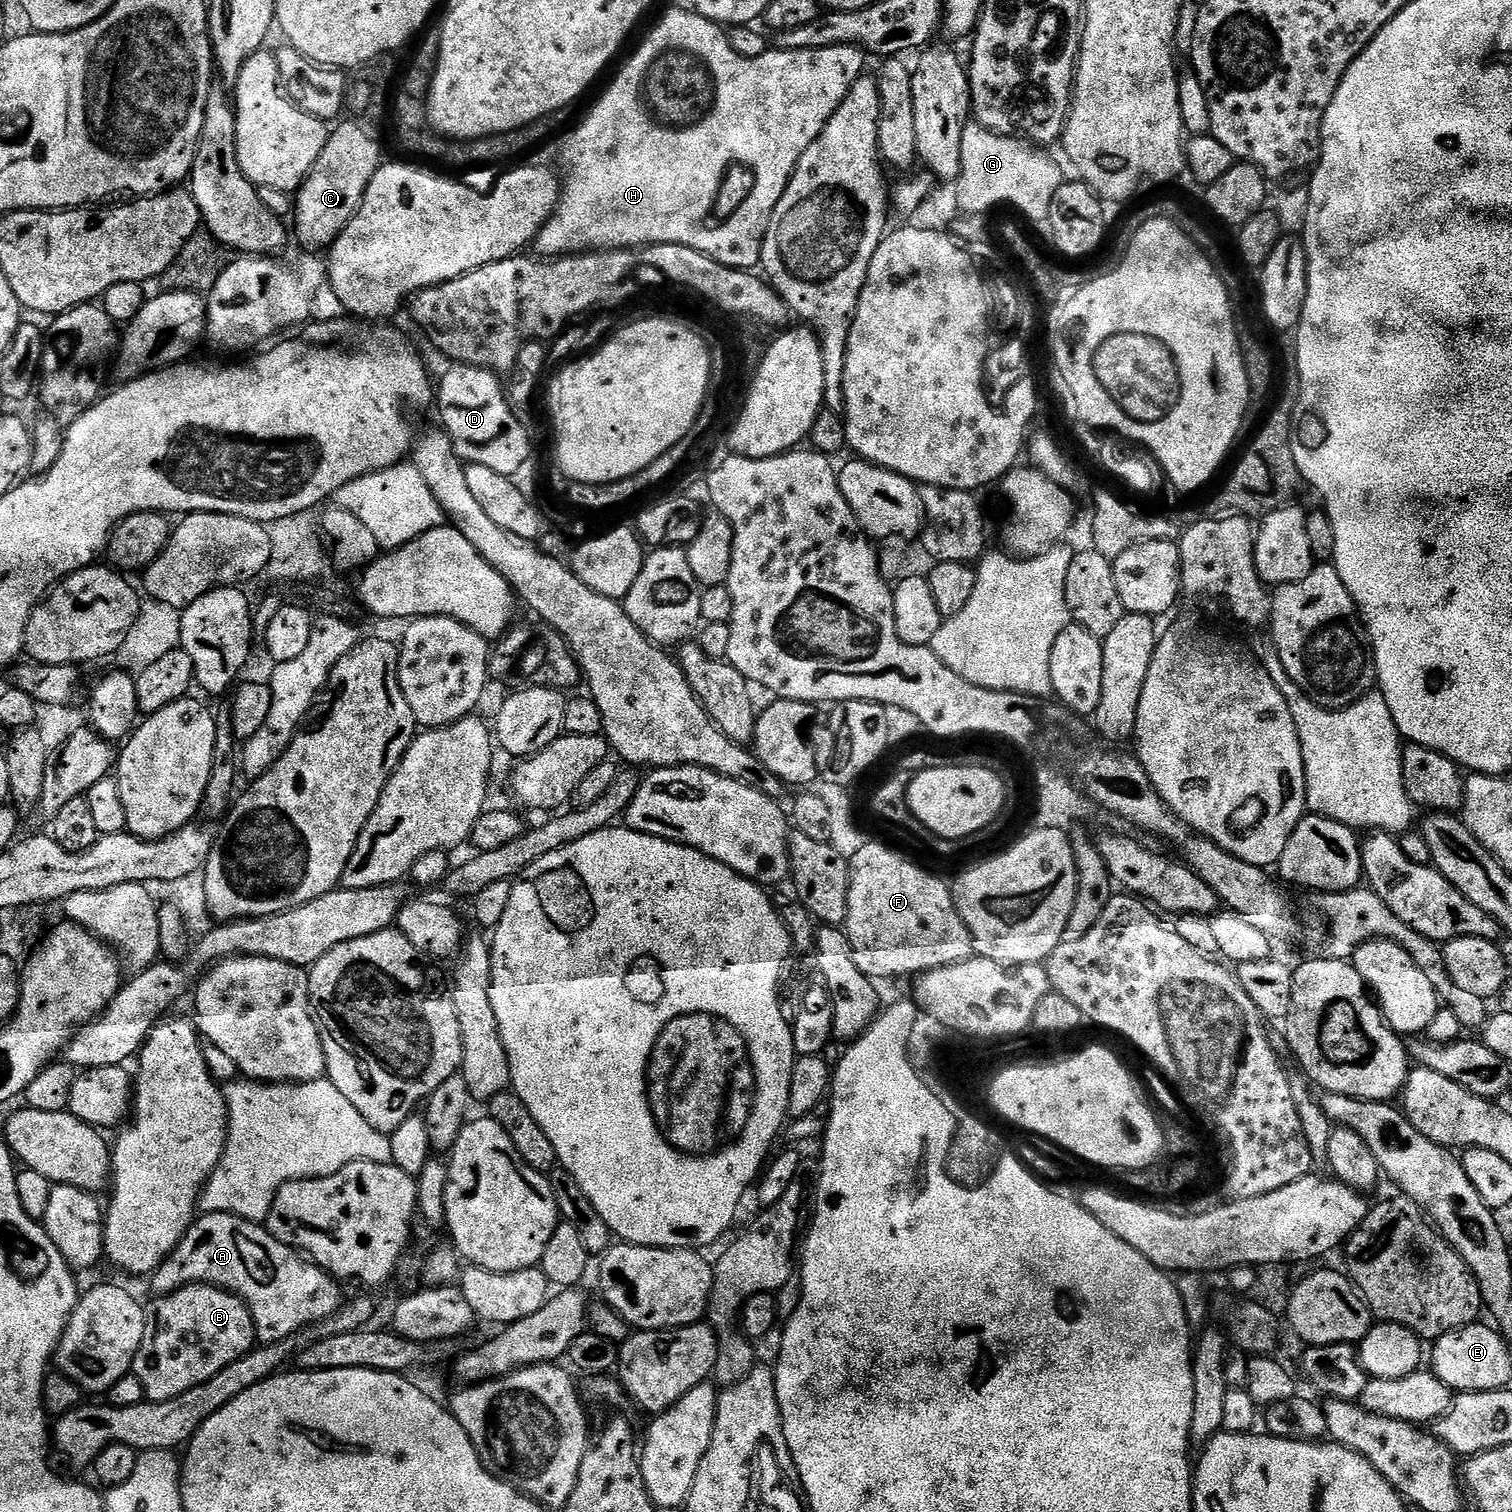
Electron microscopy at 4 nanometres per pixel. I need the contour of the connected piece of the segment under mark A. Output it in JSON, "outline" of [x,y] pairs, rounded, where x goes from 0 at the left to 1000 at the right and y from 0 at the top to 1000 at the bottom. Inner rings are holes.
{"outline":[[[136,802],[130,804],[119,823],[103,838],[103,841],[100,842],[100,847],[100,856],[103,858],[111,857],[126,849],[140,849],[143,852],[148,853],[149,854],[153,854],[161,860],[162,864],[167,870],[169,886],[172,889],[181,889],[192,882],[199,881],[206,876],[218,872],[218,869],[221,869],[226,862],[226,850],[214,839],[210,839],[199,829],[184,821],[177,812],[149,802]]]}

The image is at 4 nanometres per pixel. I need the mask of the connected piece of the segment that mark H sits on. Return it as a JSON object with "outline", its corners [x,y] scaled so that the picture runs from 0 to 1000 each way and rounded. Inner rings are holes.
{"outline":[[[444,5],[431,19],[431,22],[421,32],[421,35],[413,42],[413,46],[407,50],[407,54],[397,63],[397,67],[392,71],[392,75],[381,85],[381,88],[376,93],[373,98],[373,111],[378,114],[372,119],[370,132],[368,135],[365,144],[358,149],[354,155],[353,164],[358,170],[367,171],[378,169],[380,167],[393,167],[403,164],[423,165],[429,161],[446,160],[456,163],[470,171],[472,171],[481,177],[497,179],[503,175],[503,169],[505,162],[505,155],[512,136],[520,126],[521,119],[525,115],[530,102],[540,93],[541,89],[549,81],[552,73],[557,70],[562,57],[568,50],[572,50],[572,35],[565,29],[549,30],[544,33],[509,33],[504,38],[491,38],[485,30],[483,30],[481,21],[477,17],[468,13],[460,7]]]}

